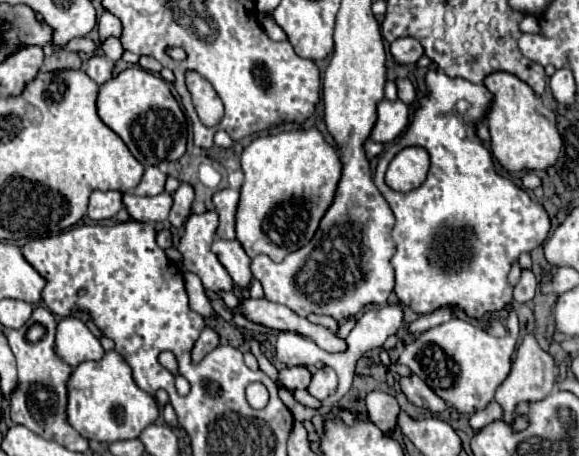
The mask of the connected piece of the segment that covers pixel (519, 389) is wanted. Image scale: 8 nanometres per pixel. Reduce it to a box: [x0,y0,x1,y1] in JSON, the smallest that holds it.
[496,331,556,429]

